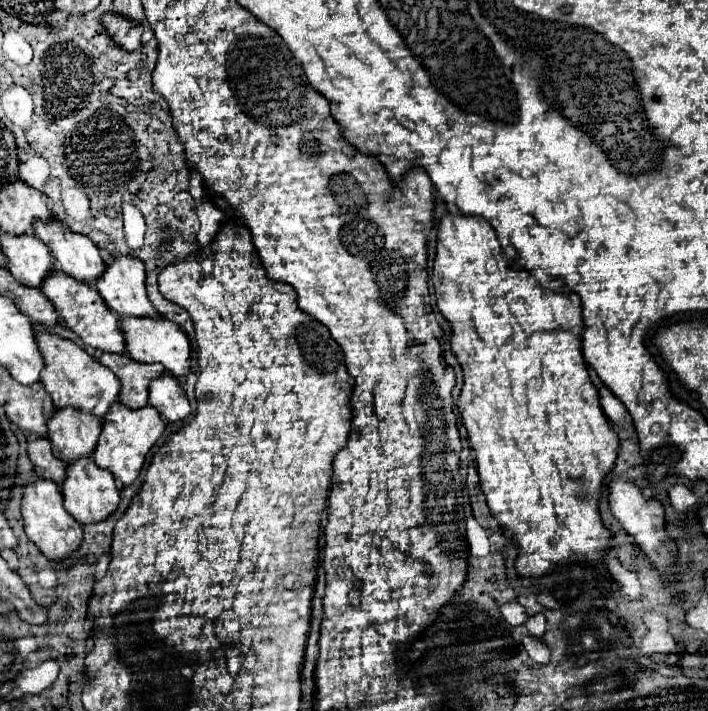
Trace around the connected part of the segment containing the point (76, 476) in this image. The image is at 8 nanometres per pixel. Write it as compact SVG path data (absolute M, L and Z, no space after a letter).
M80 458L66 464L66 478L60 486L64 496L64 508L80 522L80 524L94 524L108 518L120 502L120 494L116 488L116 480L110 470L102 470L94 464L92 458Z

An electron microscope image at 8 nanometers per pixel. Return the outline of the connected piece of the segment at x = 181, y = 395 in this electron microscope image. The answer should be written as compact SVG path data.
M168 372L150 382L148 404L154 406L168 422L180 422L190 416L190 404L176 376Z

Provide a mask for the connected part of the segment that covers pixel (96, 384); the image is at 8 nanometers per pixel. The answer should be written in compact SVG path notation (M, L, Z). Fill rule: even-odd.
M40 332L36 336L36 344L38 344L38 350L44 358L44 370L40 374L40 382L50 392L54 406L56 408L72 406L72 408L80 408L84 412L90 410L102 418L108 412L110 404L116 402L118 392L120 392L120 384L118 384L118 378L114 376L114 372L108 370L106 366L102 366L92 356L88 356L72 340L66 340L58 334Z

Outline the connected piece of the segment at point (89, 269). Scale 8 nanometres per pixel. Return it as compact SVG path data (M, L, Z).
M56 218L50 222L34 222L36 236L50 248L58 270L80 282L94 282L104 272L104 260L96 244L82 234L64 228Z

